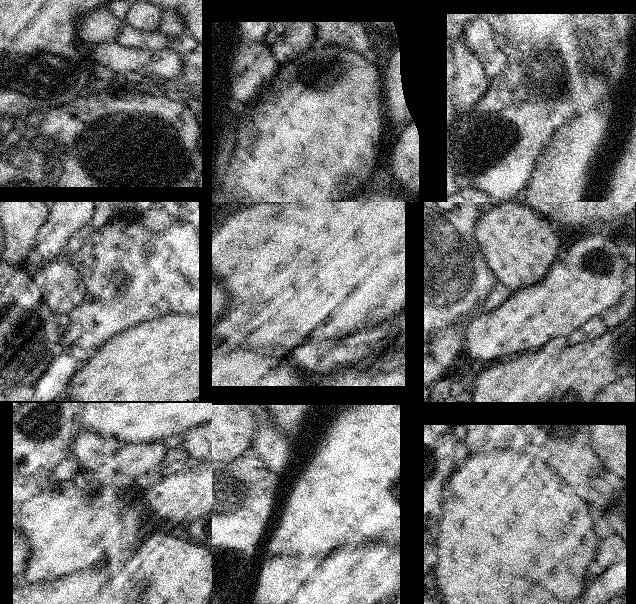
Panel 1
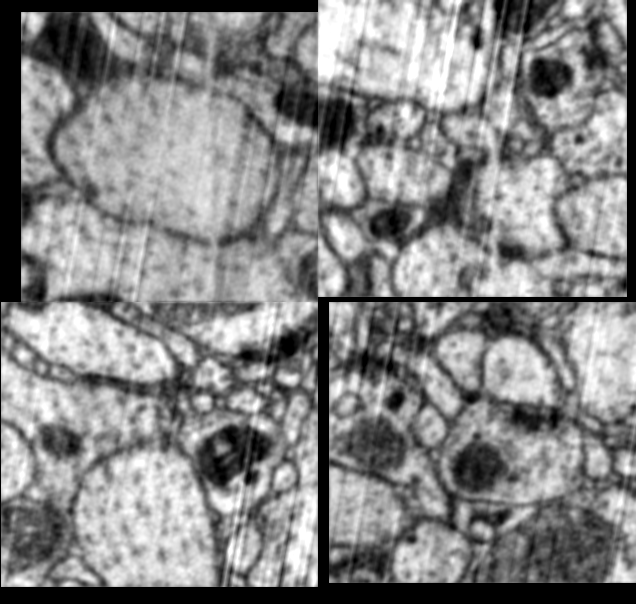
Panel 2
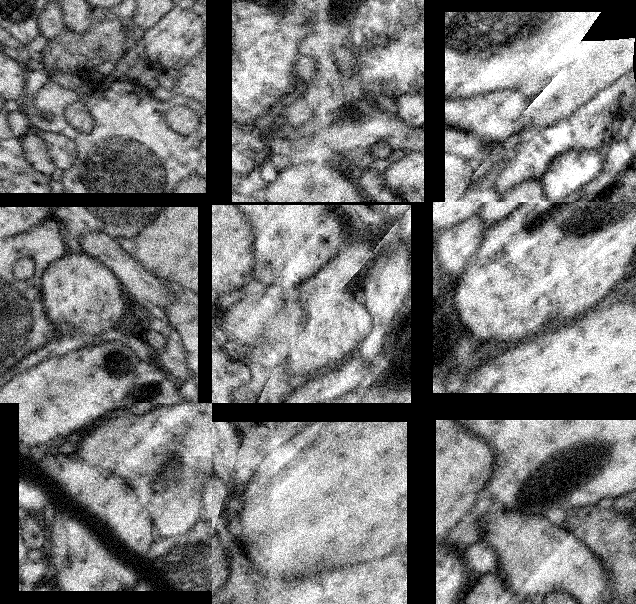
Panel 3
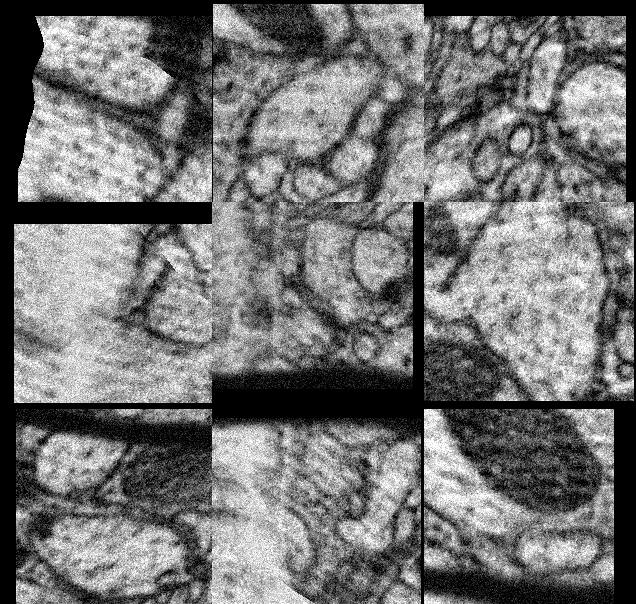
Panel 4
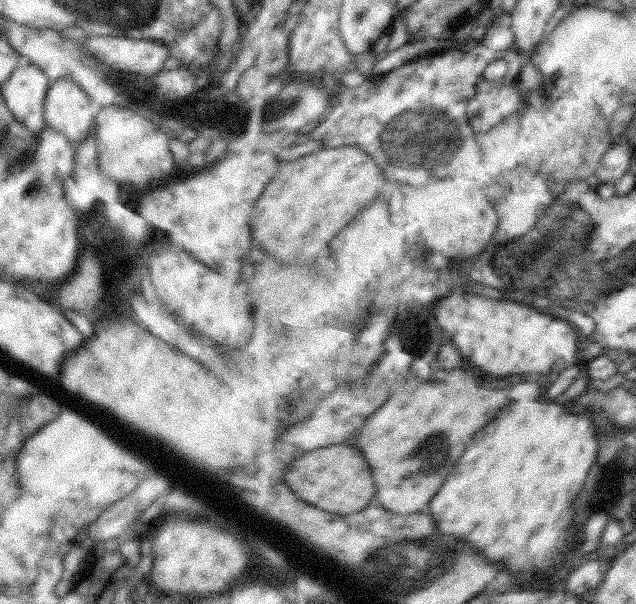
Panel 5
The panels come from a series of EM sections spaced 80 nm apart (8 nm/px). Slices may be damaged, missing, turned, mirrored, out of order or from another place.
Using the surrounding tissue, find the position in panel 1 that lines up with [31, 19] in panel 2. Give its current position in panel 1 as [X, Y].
[266, 201]

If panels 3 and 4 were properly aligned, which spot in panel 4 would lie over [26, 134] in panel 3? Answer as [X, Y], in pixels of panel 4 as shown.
[545, 158]

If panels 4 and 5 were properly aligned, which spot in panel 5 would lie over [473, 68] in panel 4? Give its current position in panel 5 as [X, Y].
[448, 0]

